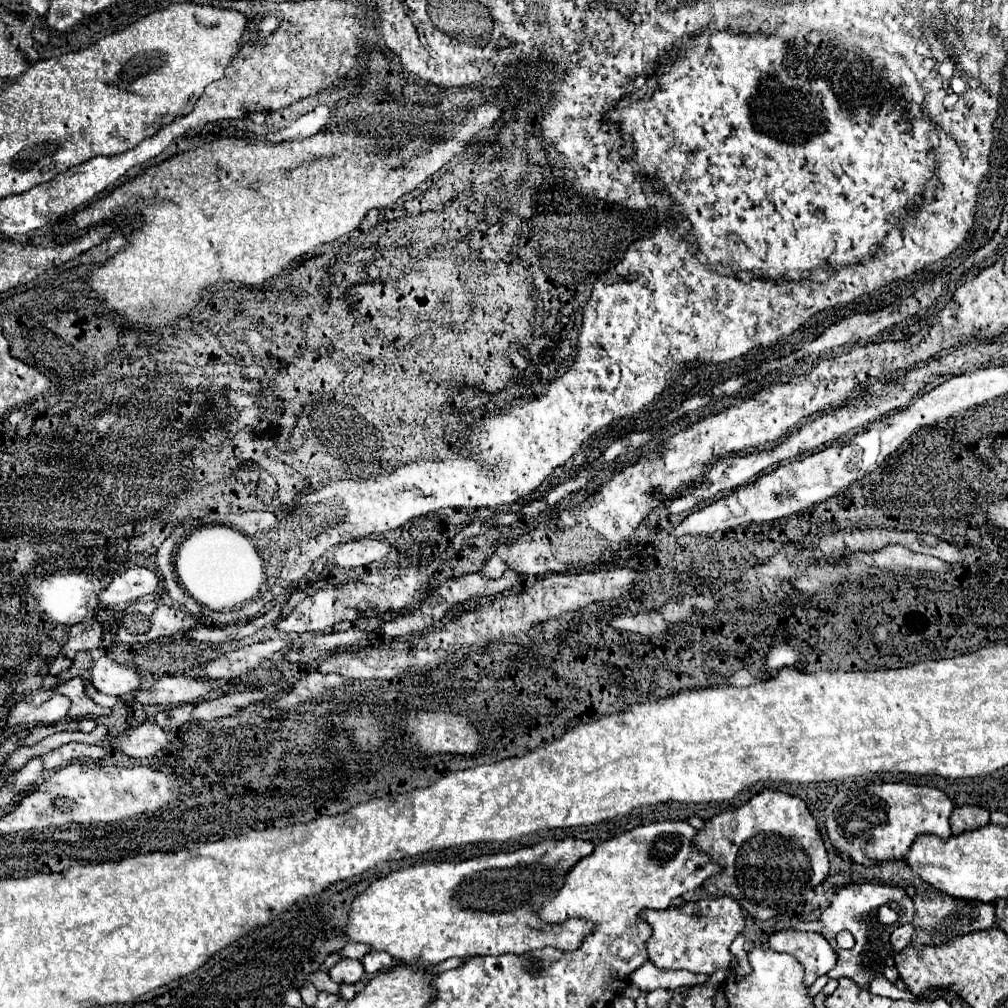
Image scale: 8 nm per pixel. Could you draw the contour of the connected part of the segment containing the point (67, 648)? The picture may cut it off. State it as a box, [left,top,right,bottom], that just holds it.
[50,620,102,676]

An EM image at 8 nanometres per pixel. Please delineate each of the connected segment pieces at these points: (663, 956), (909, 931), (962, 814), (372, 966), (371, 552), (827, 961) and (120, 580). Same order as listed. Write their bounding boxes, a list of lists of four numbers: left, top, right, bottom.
[[642,896,744,974],[890,924,914,950],[950,806,988,834],[362,950,392,974],[334,538,388,568],[770,930,836,986],[98,568,158,608]]

